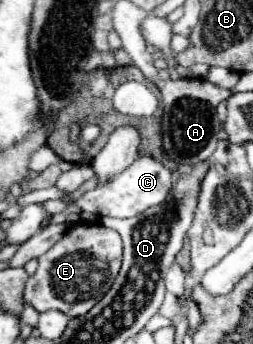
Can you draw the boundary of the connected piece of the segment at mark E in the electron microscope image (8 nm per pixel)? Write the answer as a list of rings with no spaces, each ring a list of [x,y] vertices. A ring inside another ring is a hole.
[[[78,222],[72,224],[66,234],[38,258],[38,270],[26,282],[24,298],[38,312],[60,310],[70,318],[86,314],[112,286],[120,272],[122,240],[120,234],[104,224]]]

